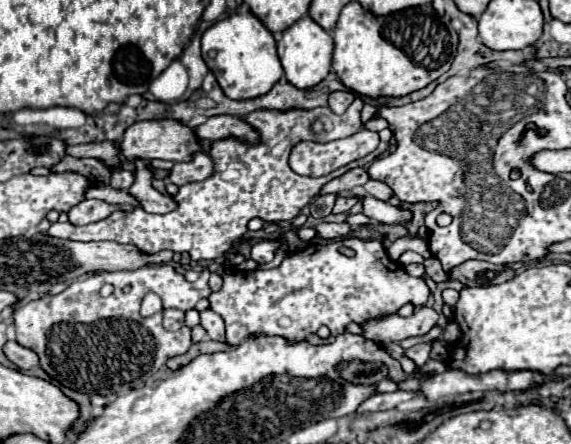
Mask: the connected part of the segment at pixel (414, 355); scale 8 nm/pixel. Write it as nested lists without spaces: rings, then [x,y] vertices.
[[[423,342],[423,344],[417,344],[417,346],[413,346],[413,348],[409,348],[405,354],[417,364],[417,366],[421,366],[421,364],[425,364],[427,360],[429,360],[429,352],[431,352],[431,344],[433,342]]]

